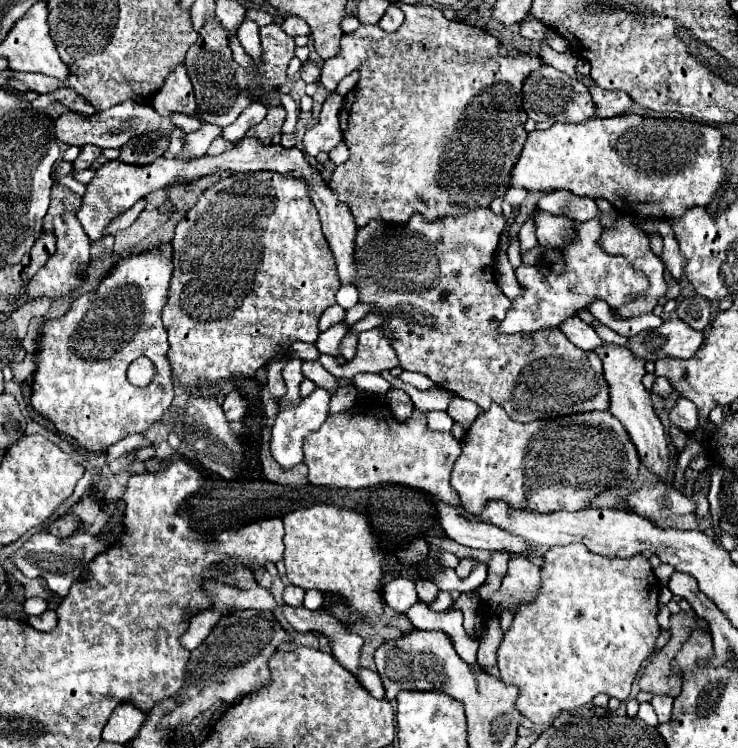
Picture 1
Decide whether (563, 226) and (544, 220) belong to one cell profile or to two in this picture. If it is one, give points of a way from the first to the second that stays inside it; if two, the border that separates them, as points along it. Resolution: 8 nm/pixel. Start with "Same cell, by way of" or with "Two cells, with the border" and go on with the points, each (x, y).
Same cell, by way of (554, 224)

